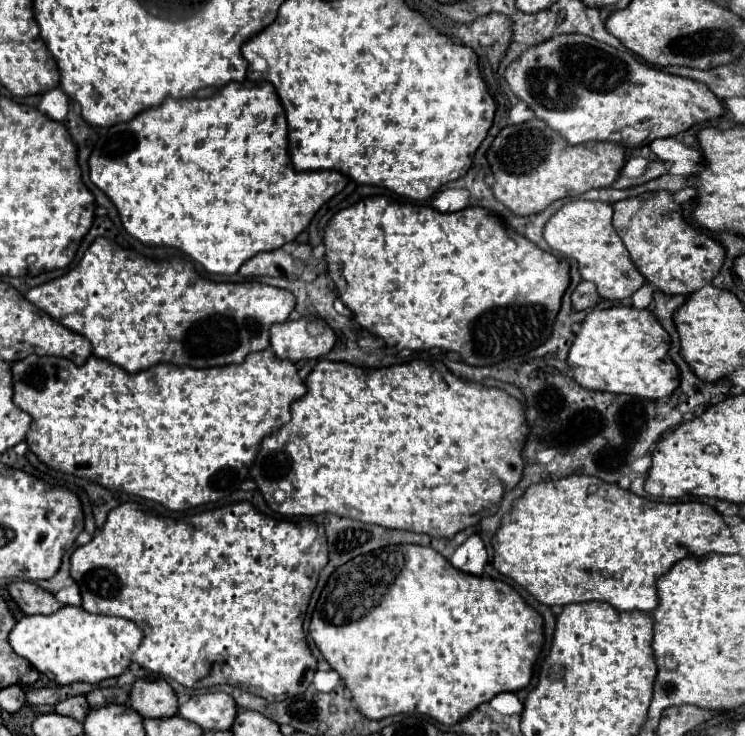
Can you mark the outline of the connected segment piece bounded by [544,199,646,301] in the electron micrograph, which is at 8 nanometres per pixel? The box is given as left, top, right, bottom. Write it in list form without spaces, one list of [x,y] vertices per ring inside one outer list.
[[[578,199],[562,205],[546,223],[544,239],[554,251],[576,259],[580,277],[592,281],[602,299],[610,301],[626,299],[646,283],[644,277],[638,273],[638,269],[630,265],[632,261],[628,257],[628,251],[612,227],[610,203]]]

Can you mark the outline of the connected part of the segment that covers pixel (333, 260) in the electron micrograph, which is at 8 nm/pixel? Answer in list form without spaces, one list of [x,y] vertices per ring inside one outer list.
[[[384,195],[378,197],[366,197],[342,211],[338,211],[326,225],[324,229],[324,259],[328,265],[328,275],[334,281],[338,299],[352,311],[352,319],[366,331],[370,331],[372,335],[384,339],[386,347],[390,349],[430,349],[430,347],[438,347],[444,351],[456,351],[460,355],[460,359],[468,365],[496,365],[500,361],[506,361],[510,357],[518,357],[528,353],[530,349],[542,345],[546,341],[546,337],[550,337],[552,331],[552,323],[558,315],[560,309],[560,299],[570,283],[570,275],[568,275],[568,261],[560,259],[552,253],[546,253],[542,249],[538,249],[534,243],[530,243],[528,239],[524,239],[522,235],[516,237],[508,237],[508,233],[504,231],[504,227],[500,223],[496,223],[496,219],[480,207],[466,207],[462,211],[456,213],[438,213],[432,207],[426,205],[414,205],[414,203],[398,203],[392,201]]]

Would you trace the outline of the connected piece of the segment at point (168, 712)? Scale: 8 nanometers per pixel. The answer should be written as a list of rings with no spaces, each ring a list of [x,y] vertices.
[[[164,679],[134,681],[130,689],[130,707],[143,718],[168,718],[178,714],[176,693]]]

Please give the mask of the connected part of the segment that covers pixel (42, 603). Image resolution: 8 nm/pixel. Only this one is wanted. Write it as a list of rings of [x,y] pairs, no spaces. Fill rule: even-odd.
[[[14,581],[8,585],[8,591],[24,615],[50,615],[62,607],[52,593],[40,589],[30,581]]]

